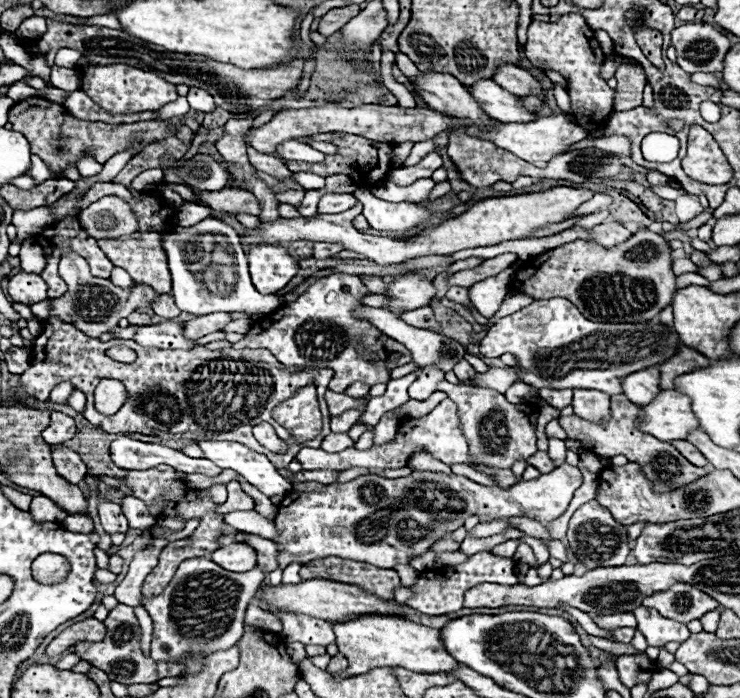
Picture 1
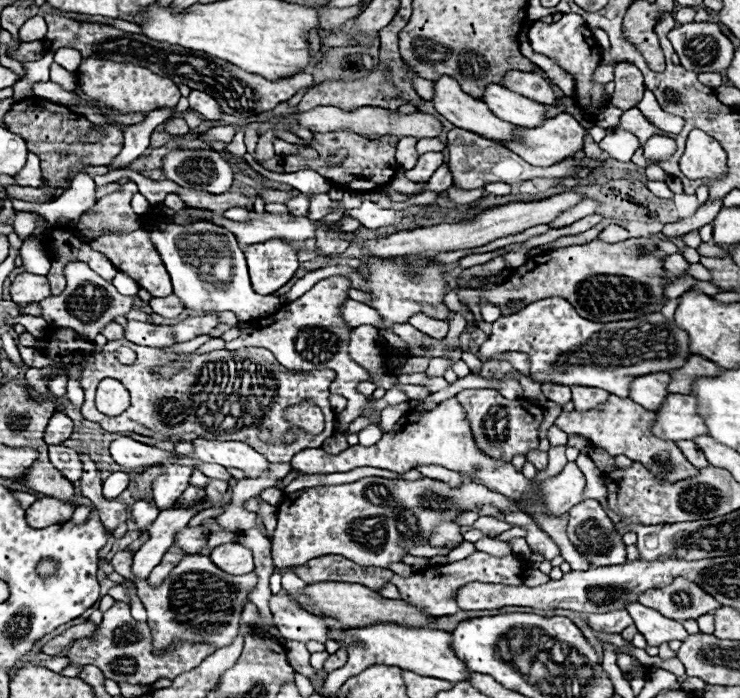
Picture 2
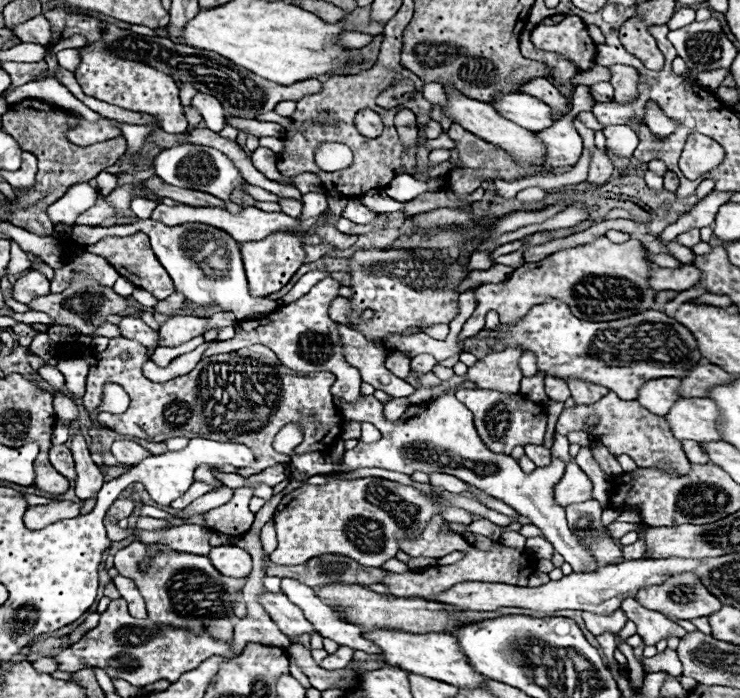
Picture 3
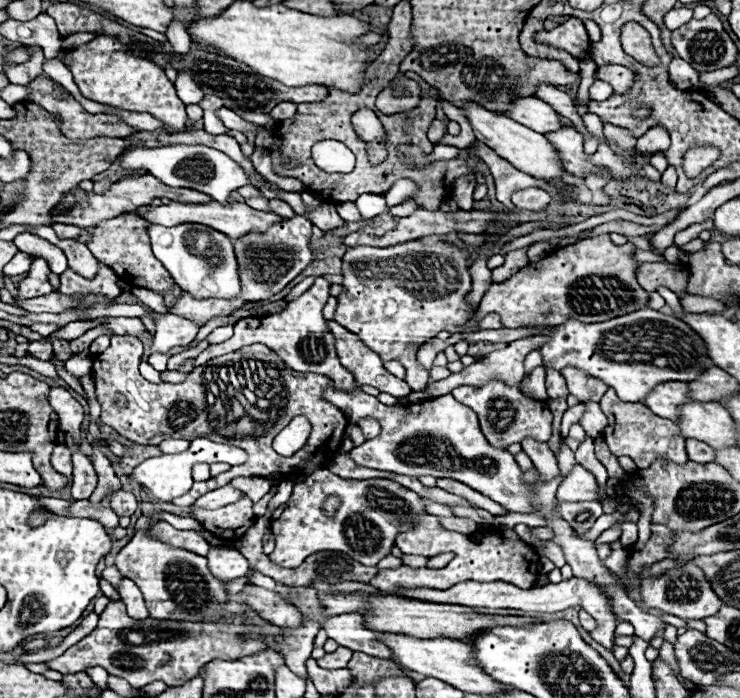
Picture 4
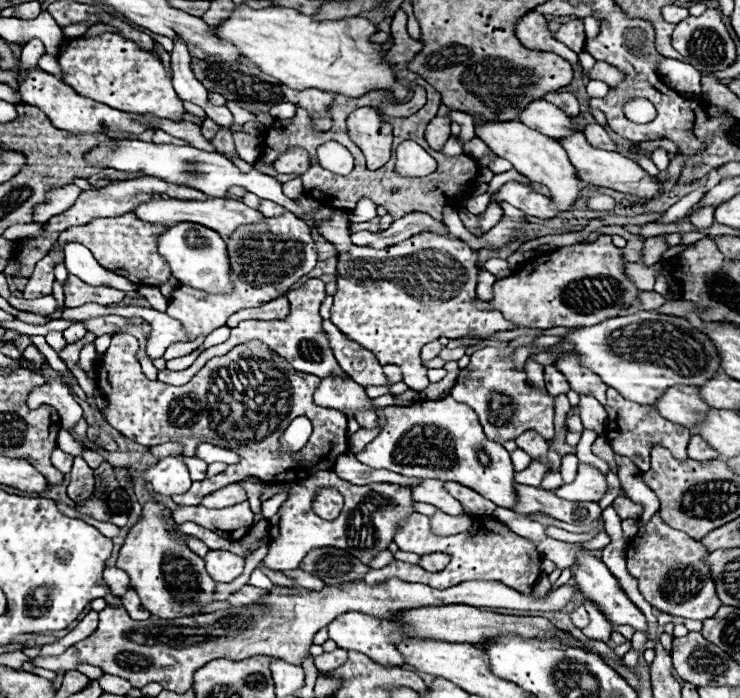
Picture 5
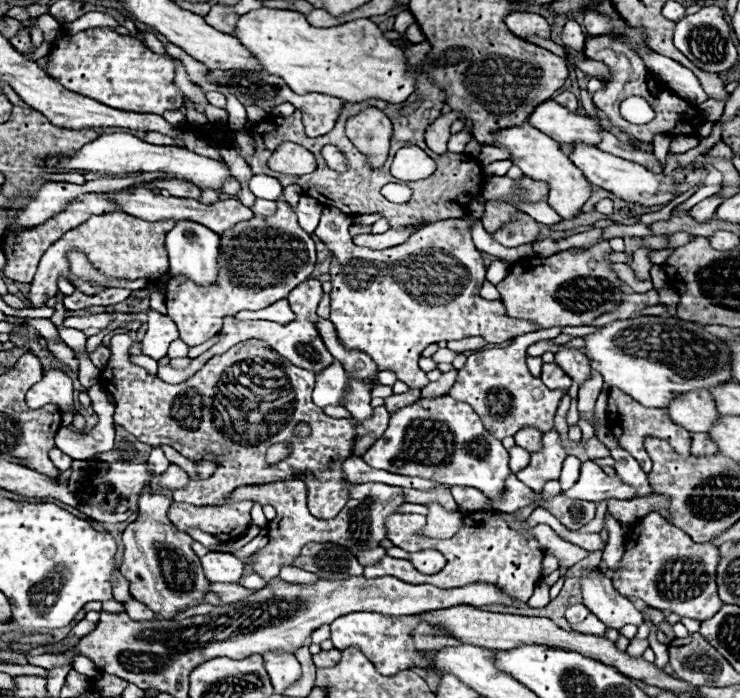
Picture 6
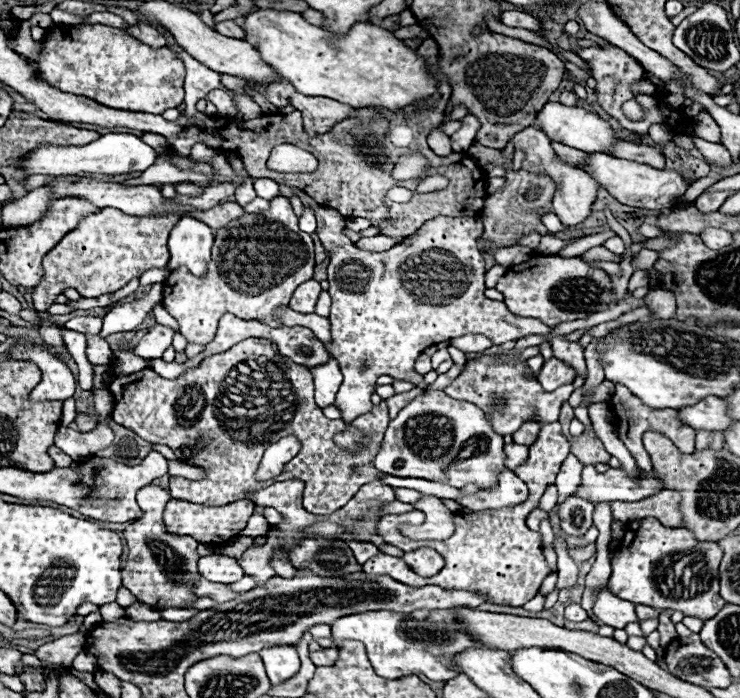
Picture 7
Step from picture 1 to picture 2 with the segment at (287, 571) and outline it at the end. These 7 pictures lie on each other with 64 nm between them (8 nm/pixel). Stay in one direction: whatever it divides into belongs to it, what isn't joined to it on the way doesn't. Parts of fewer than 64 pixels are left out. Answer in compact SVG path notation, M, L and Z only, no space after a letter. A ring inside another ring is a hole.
M290 568L288 572L282 574L282 588L290 590L290 594L298 594L306 584L294 574L294 568Z

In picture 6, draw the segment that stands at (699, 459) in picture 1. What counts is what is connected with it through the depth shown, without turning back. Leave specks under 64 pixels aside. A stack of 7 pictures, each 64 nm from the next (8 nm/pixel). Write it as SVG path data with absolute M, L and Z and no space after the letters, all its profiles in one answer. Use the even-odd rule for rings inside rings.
M694 434L692 436L692 446L690 446L692 456L712 456L716 452L718 452L716 444L706 434Z

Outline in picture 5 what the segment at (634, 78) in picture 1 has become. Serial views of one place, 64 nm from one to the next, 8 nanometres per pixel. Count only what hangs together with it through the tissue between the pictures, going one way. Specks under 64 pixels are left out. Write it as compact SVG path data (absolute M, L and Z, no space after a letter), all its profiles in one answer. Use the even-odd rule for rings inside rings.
M596 62L596 66L590 70L590 78L594 78L594 80L602 80L602 82L606 82L608 86L616 88L618 84L624 82L626 74L624 74L622 70L618 70L618 68L606 64L606 62Z

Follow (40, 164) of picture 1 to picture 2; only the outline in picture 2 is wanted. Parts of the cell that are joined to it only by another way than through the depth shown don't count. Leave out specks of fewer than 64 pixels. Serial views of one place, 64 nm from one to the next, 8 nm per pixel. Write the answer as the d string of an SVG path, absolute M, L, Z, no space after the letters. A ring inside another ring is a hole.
M36 154L28 156L26 168L22 168L22 172L18 176L14 176L18 180L20 186L42 186L42 170L40 170L40 160Z

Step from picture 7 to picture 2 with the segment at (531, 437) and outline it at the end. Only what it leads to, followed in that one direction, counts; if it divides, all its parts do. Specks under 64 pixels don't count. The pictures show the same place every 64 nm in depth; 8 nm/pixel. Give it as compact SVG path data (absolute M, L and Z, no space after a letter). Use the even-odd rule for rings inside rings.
M534 450L534 452L530 452L530 456L526 456L526 460L532 462L538 470L544 470L544 468L548 466L548 454L542 452L542 450Z

